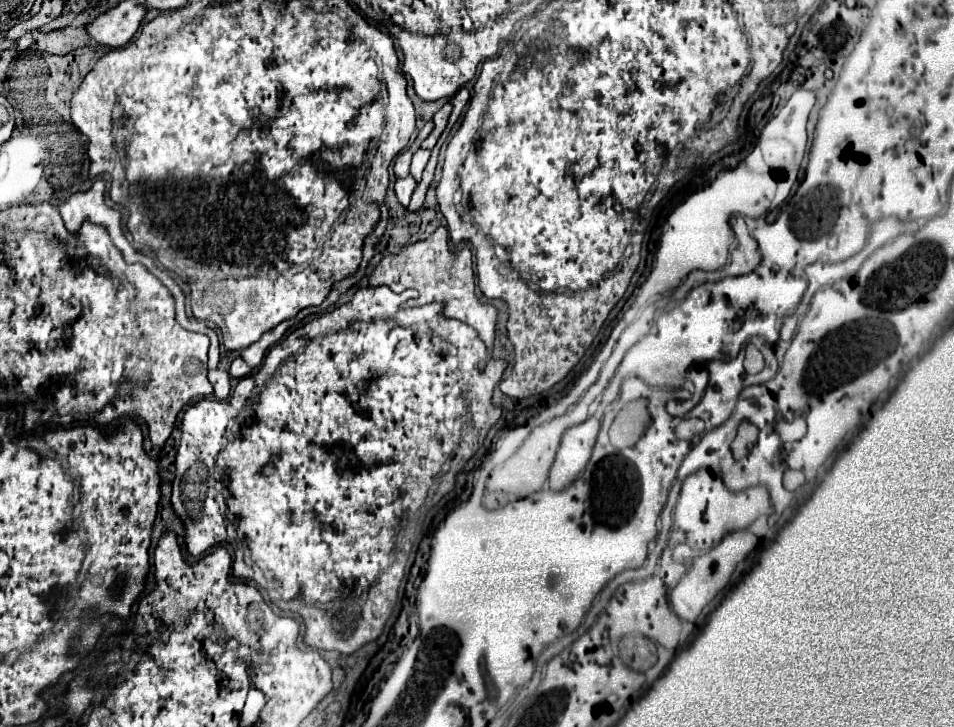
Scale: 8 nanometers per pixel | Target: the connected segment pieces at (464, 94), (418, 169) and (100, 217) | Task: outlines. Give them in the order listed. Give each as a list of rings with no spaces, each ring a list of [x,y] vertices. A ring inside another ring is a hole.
[[[460,89],[454,97],[450,97],[450,103],[452,103],[452,115],[450,115],[450,123],[448,123],[448,131],[454,127],[454,123],[458,121],[460,113],[464,111],[464,107],[468,105],[470,101],[470,91],[468,89]]]
[[[418,149],[418,151],[414,153],[414,157],[412,157],[412,165],[410,165],[410,175],[412,175],[416,181],[420,181],[422,171],[424,171],[428,159],[430,159],[430,151],[426,151],[426,149]]]
[[[98,179],[98,181],[92,185],[92,189],[90,189],[90,191],[86,191],[86,193],[74,193],[66,203],[62,203],[62,205],[60,205],[60,215],[62,215],[62,219],[64,219],[66,229],[68,229],[70,233],[78,233],[84,221],[90,221],[90,223],[94,223],[94,225],[102,225],[102,227],[108,231],[108,235],[110,235],[110,239],[112,239],[112,243],[122,251],[124,261],[126,261],[128,265],[132,265],[132,263],[140,263],[140,265],[144,265],[144,267],[146,267],[146,269],[148,269],[156,279],[160,279],[160,281],[162,281],[162,285],[172,293],[172,297],[174,297],[174,301],[176,301],[176,321],[178,321],[184,329],[188,329],[188,331],[198,331],[198,333],[204,333],[204,335],[208,335],[208,337],[210,337],[208,369],[216,369],[218,359],[220,359],[220,355],[218,355],[218,337],[216,337],[216,333],[214,333],[212,329],[208,329],[204,323],[194,323],[194,321],[190,321],[190,319],[186,317],[186,311],[184,311],[184,293],[182,293],[182,289],[178,287],[178,283],[176,283],[176,281],[174,281],[166,271],[160,271],[160,269],[156,267],[156,263],[152,261],[152,257],[138,253],[138,251],[136,251],[136,249],[126,241],[126,237],[124,237],[124,233],[122,233],[122,229],[120,229],[120,213],[118,213],[116,209],[110,209],[110,207],[104,203],[104,193],[106,193],[106,189],[104,189],[104,181],[102,181],[102,179]]]

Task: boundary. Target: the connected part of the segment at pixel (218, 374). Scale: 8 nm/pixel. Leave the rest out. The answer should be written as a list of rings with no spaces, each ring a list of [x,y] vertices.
[[[216,369],[216,371],[208,371],[208,379],[214,387],[214,395],[218,399],[226,399],[230,393],[230,375],[226,371]]]

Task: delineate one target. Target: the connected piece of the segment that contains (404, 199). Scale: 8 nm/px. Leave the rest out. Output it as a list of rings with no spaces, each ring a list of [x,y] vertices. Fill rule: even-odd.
[[[408,175],[404,179],[396,179],[396,185],[394,185],[394,193],[398,197],[398,201],[406,207],[410,203],[410,197],[412,197],[412,191],[416,189],[416,181]]]

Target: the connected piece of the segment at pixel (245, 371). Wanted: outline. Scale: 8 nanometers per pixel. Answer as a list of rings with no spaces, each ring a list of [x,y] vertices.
[[[236,357],[234,361],[232,361],[232,365],[230,365],[230,375],[232,377],[246,377],[246,375],[250,375],[250,367],[244,363],[244,359],[242,357]]]

